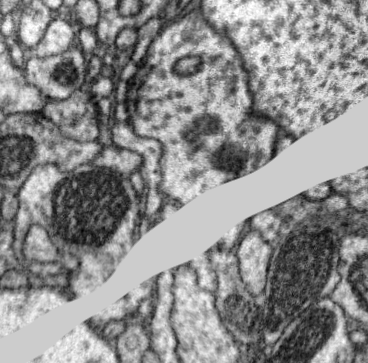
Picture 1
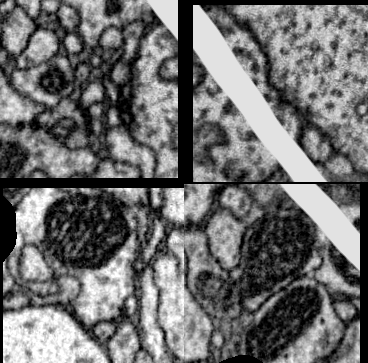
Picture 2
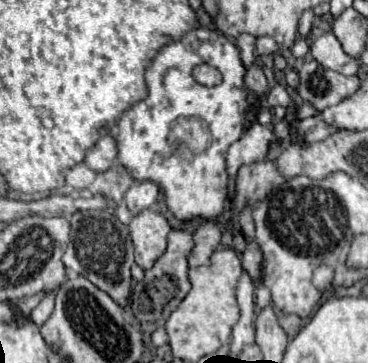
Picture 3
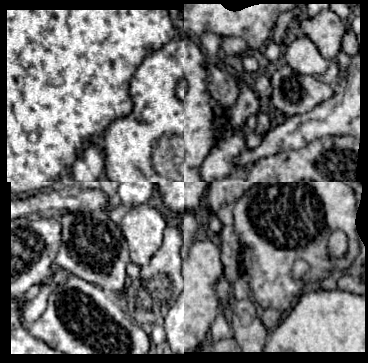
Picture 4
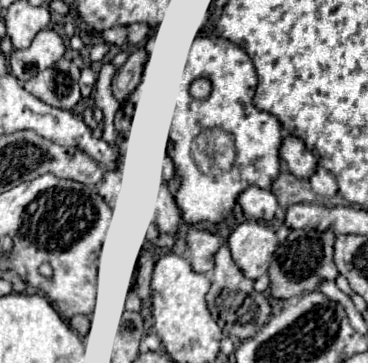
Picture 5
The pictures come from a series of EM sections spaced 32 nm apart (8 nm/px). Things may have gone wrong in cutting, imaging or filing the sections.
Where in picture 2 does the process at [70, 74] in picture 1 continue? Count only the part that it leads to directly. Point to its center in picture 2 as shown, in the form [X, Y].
[47, 84]

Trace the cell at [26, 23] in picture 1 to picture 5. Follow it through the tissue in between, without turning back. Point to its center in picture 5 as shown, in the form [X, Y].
[22, 22]

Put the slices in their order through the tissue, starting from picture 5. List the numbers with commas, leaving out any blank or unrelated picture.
5, 4, 3, 2, 1

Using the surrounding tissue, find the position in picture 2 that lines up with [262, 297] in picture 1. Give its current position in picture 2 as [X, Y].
[235, 272]

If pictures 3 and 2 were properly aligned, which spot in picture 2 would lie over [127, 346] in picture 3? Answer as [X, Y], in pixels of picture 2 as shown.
[250, 345]

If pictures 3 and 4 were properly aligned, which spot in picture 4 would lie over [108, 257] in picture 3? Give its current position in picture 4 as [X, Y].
[103, 256]

